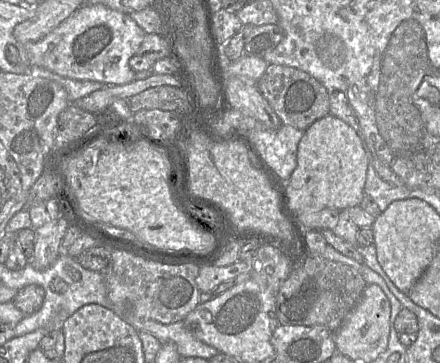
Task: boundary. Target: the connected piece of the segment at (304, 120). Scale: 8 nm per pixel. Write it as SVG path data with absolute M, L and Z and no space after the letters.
M268 64L257 87L282 125L306 130L314 121L329 114L330 103L326 88L310 74L297 68Z

